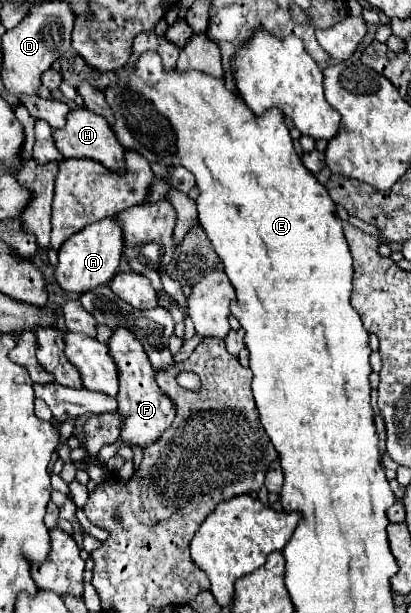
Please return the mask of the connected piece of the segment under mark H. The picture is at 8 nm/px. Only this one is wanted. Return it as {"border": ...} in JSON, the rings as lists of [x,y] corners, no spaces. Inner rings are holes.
{"border":[[[73,109],[67,119],[67,125],[63,129],[55,129],[53,135],[55,145],[63,153],[63,157],[87,157],[99,161],[101,165],[115,173],[125,171],[125,147],[115,139],[111,125],[101,115],[95,115],[87,109]]]}

